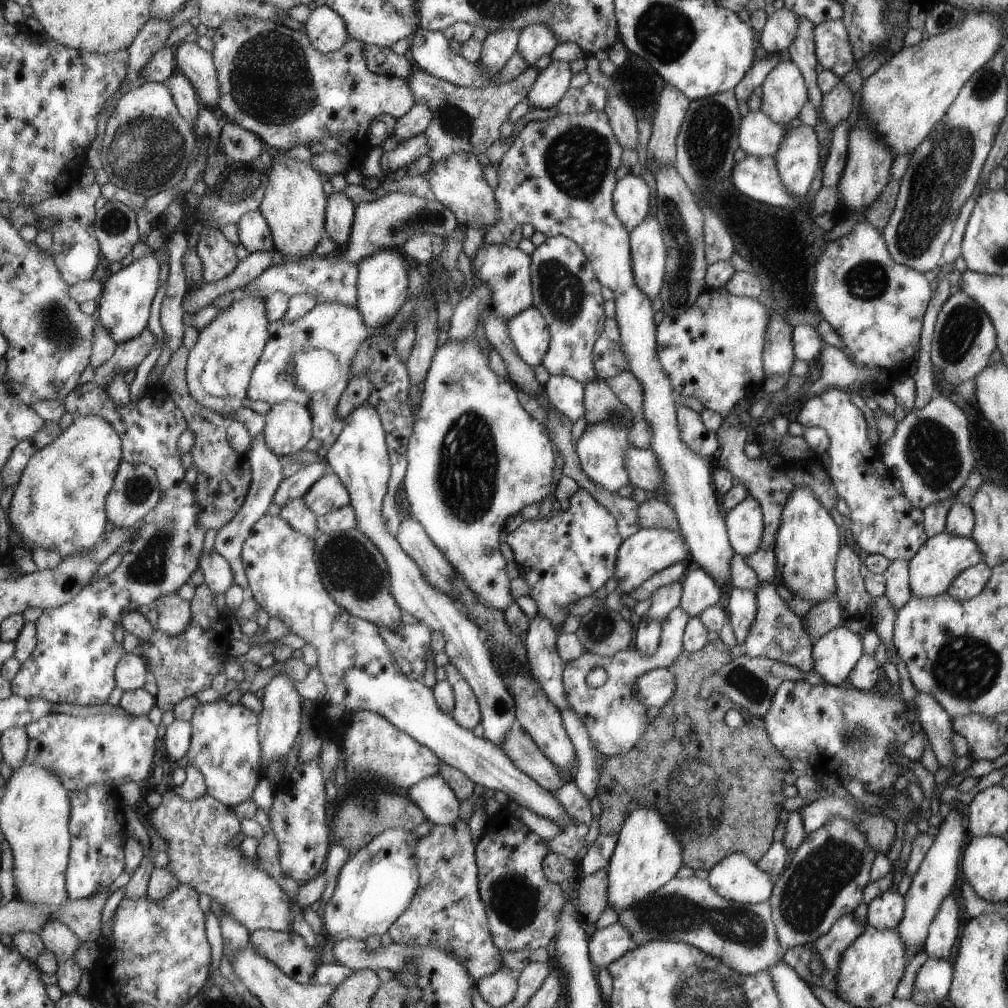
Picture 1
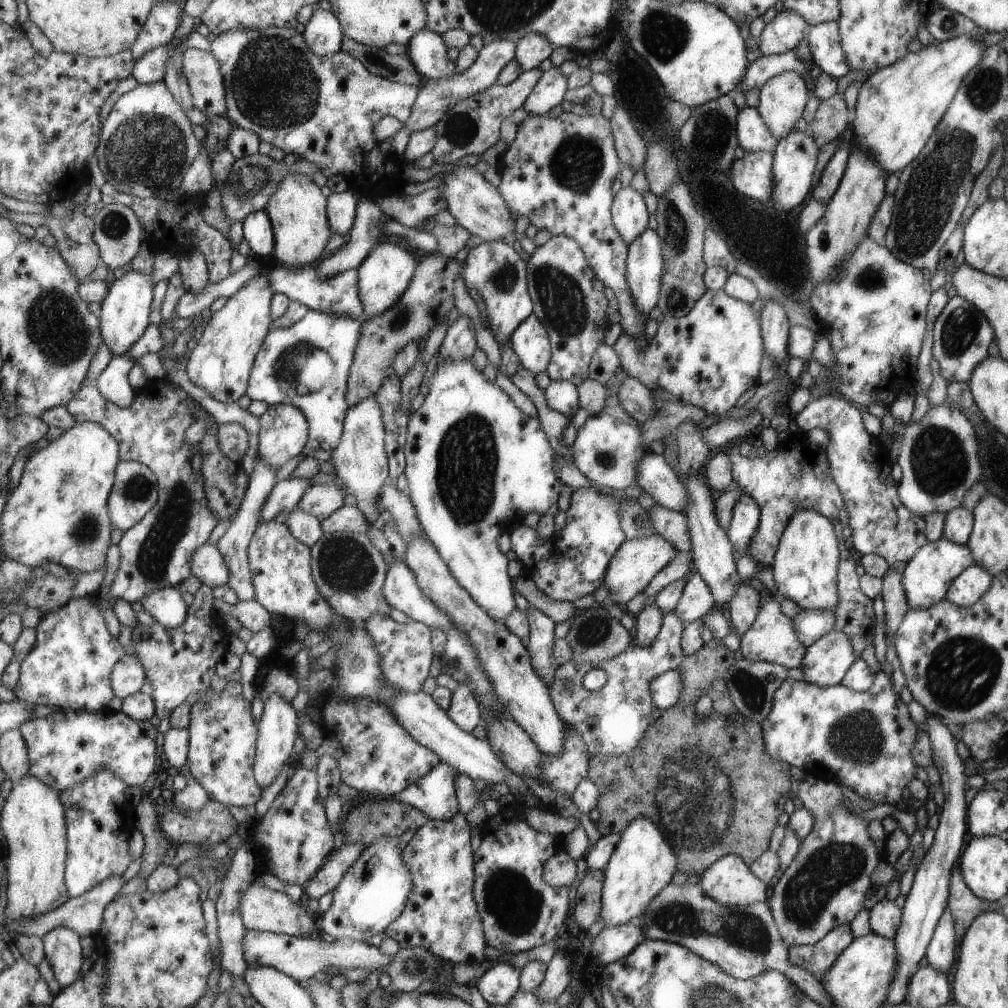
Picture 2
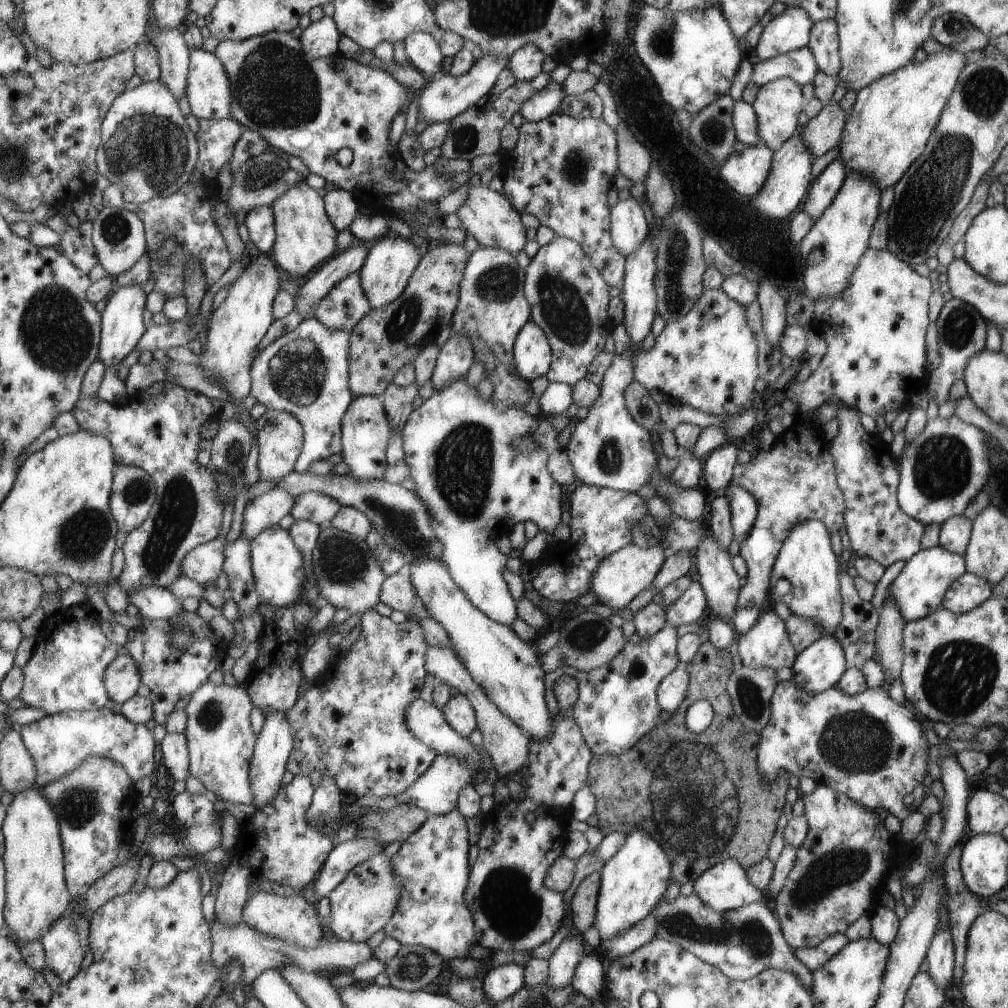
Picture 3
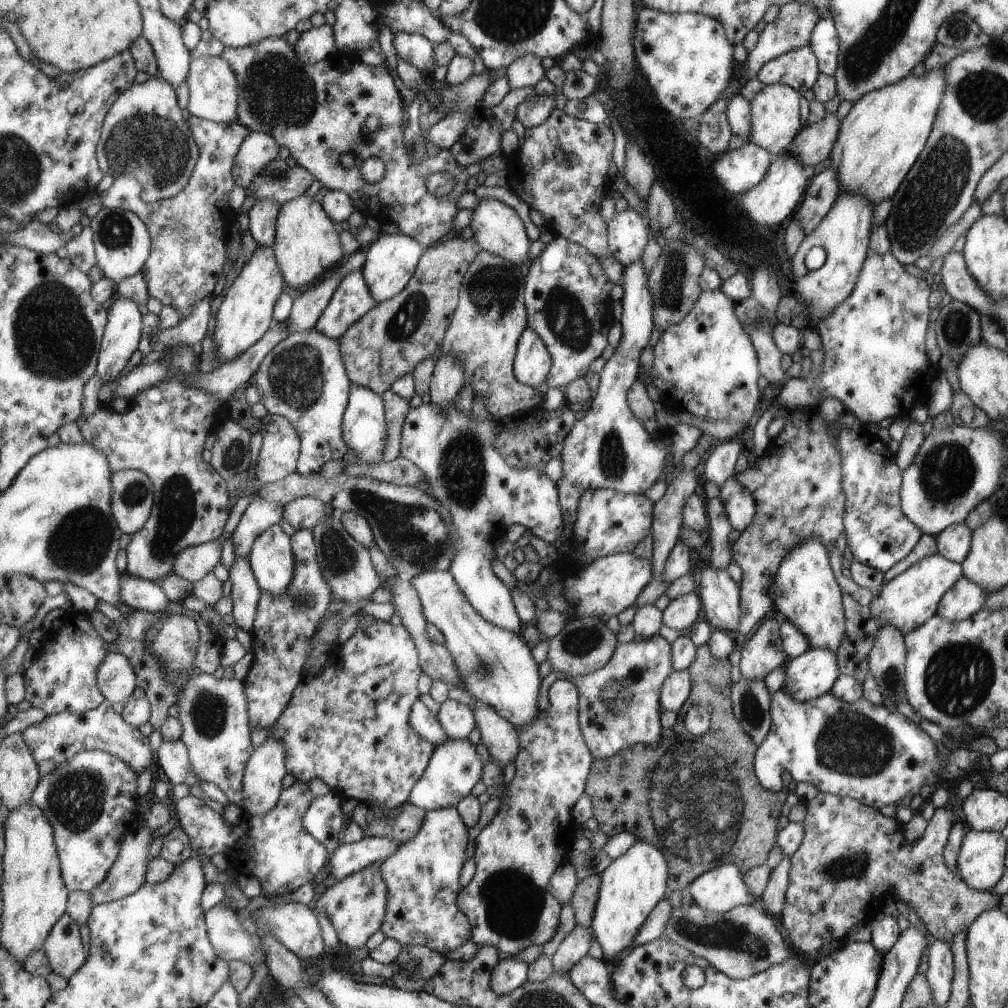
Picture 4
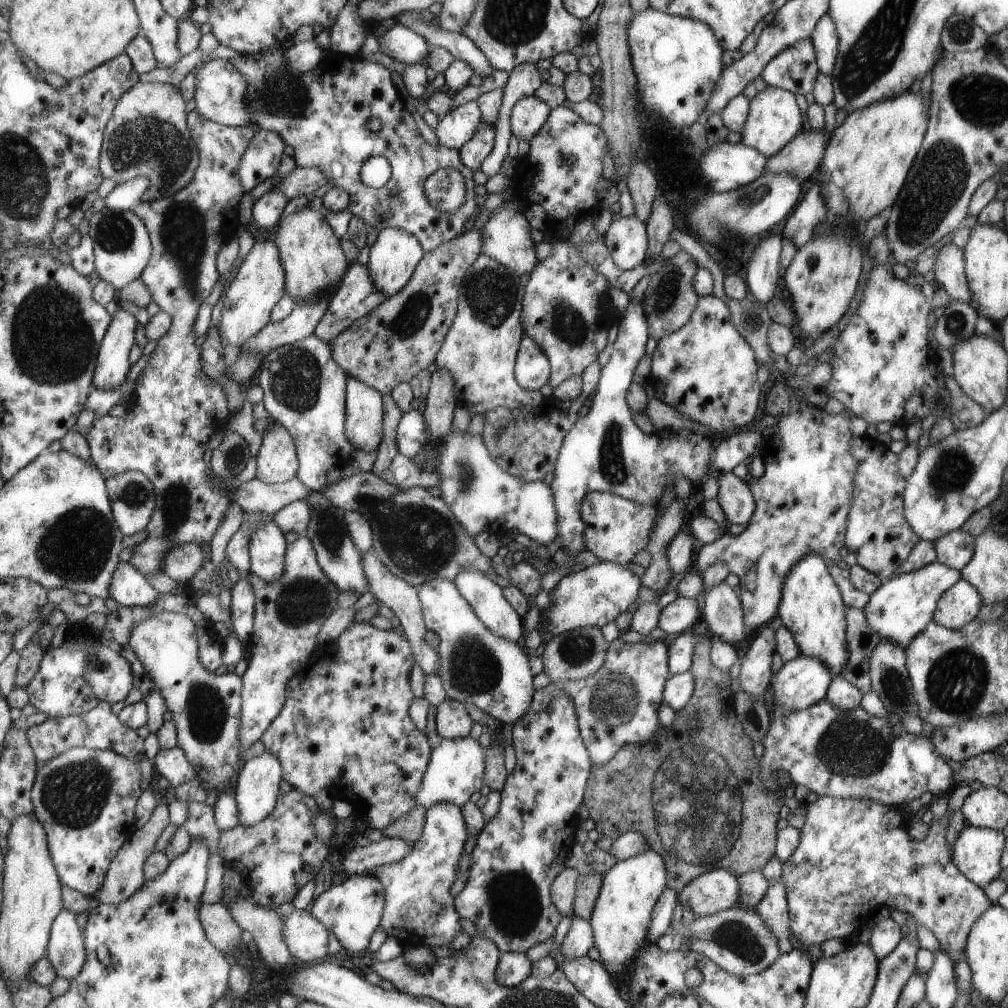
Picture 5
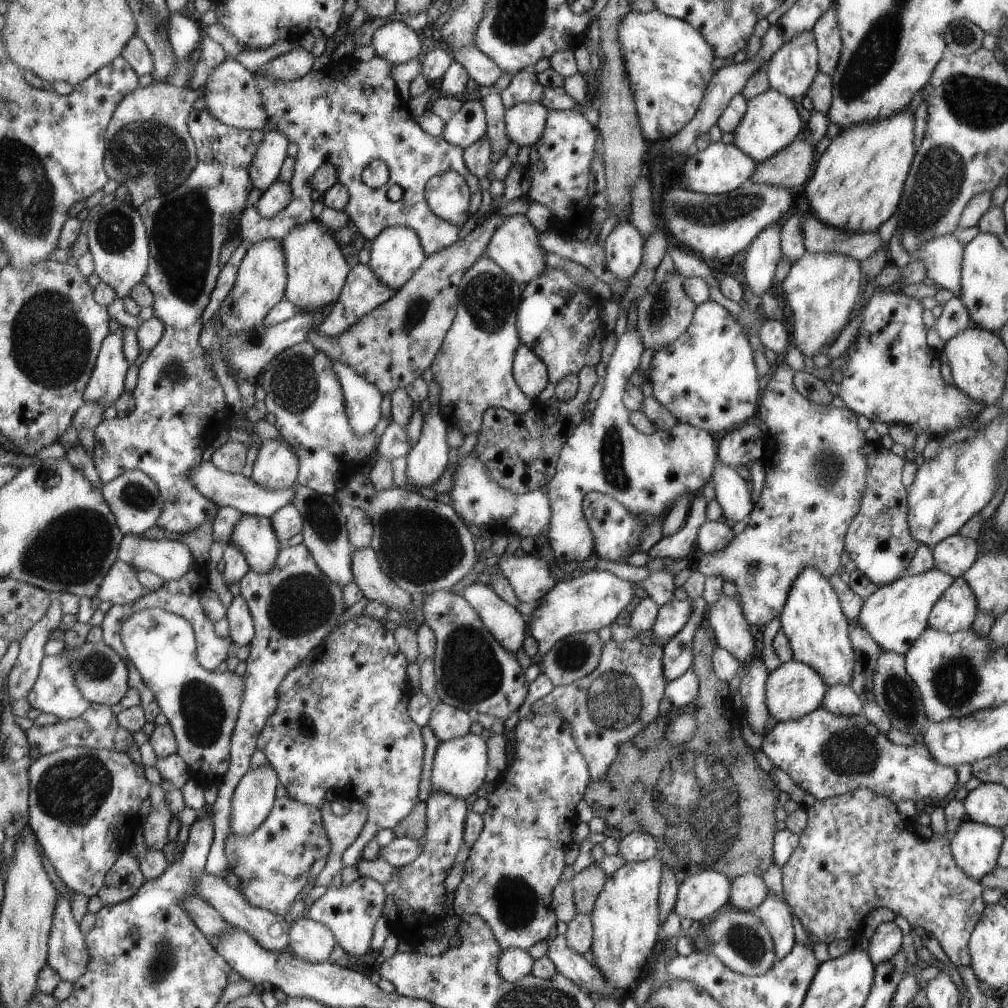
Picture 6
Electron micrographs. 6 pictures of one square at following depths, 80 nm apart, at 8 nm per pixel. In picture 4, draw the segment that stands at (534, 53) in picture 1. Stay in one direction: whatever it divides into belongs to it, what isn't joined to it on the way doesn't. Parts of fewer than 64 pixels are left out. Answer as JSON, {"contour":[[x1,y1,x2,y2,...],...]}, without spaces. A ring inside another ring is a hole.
{"contour":[[525,52,519,58,515,58,507,68,505,76,510,88,522,88,523,86,533,86,543,79,545,72,541,67,541,58]]}

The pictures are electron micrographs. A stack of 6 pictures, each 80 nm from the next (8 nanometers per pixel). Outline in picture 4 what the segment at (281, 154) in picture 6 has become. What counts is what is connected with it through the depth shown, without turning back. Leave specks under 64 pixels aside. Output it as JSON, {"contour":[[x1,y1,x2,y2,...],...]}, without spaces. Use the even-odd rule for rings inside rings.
{"contour":[[252,131,235,156,233,178,243,189,247,188,257,172,261,172,271,160,279,156,279,144,265,132]]}

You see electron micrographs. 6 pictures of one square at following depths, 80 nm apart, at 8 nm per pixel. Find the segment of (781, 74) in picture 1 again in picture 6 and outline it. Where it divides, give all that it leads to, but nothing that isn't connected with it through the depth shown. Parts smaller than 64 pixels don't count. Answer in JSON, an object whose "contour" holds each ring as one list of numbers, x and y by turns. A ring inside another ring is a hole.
{"contour":[[769,88,750,98,747,102,746,114,742,116,741,122,734,128,731,144,758,164,791,143,791,140,799,134,799,130,801,130,801,118,795,110,793,99]]}

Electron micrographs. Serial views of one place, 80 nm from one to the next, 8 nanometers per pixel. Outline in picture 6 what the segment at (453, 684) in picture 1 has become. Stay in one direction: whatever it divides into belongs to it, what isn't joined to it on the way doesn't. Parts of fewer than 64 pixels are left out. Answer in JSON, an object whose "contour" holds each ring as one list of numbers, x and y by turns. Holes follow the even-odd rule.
{"contour":[[439,702,432,707,427,725,439,742,443,742,469,733,472,719,471,713]]}

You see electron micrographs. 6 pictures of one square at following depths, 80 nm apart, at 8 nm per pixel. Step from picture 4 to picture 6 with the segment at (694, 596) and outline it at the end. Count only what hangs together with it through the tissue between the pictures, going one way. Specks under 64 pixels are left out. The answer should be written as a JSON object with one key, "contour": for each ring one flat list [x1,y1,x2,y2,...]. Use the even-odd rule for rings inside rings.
{"contour":[[673,600,661,605,650,628,653,641,662,643,670,639,691,614,695,614,695,607,688,600]]}

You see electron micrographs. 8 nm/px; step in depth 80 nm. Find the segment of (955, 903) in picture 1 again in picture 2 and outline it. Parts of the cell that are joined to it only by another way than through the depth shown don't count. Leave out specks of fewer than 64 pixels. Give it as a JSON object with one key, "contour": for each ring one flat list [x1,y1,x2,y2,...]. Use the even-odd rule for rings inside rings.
{"contour":[[945,908,933,928,933,935,929,940,925,954,925,958,935,970,947,973,951,964,955,964,956,940,953,916]]}

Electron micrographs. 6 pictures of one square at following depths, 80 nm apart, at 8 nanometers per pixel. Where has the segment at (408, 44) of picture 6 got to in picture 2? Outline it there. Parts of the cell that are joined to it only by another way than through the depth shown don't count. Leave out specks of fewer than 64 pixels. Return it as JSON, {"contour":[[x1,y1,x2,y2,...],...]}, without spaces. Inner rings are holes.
{"contour":[[424,28,410,41,406,54,421,78,441,80,459,74,457,62,447,58,447,49,441,34]]}

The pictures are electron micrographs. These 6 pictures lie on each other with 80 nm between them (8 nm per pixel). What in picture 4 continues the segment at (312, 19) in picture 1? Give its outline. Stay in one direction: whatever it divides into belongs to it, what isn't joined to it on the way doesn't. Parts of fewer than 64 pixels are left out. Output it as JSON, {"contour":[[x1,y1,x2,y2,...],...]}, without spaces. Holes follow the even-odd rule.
{"contour":[[322,24,300,34,295,45,296,57,307,64,315,64,338,52,334,25]]}

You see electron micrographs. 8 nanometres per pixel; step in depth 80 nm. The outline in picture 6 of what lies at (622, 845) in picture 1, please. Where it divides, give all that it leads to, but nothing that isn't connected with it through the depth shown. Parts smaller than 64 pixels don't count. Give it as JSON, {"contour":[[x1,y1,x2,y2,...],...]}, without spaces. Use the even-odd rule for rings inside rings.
{"contour":[[659,857,627,861,607,876,605,886,590,912,593,965,601,971,604,982,613,990,625,990,631,982,635,982,655,948,657,922,660,921,658,888,662,866]]}

